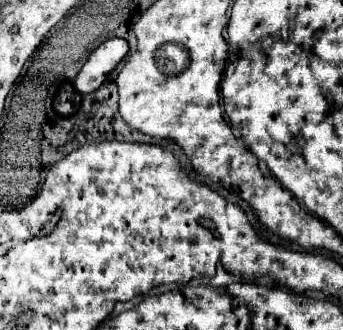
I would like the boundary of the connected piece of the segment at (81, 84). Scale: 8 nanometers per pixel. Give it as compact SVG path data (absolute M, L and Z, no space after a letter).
M108 39L100 47L96 47L80 73L74 79L74 87L78 93L94 93L108 77L108 73L124 59L128 53L128 43L124 39Z

